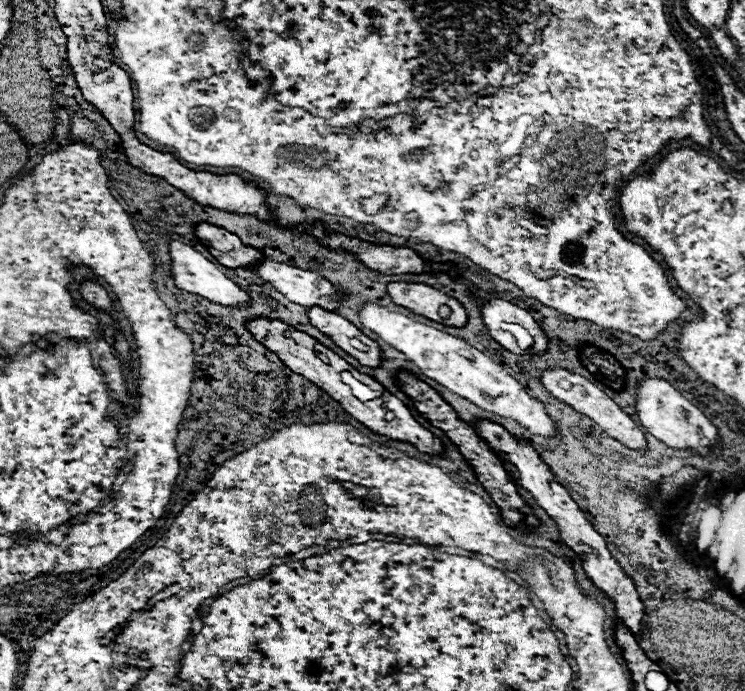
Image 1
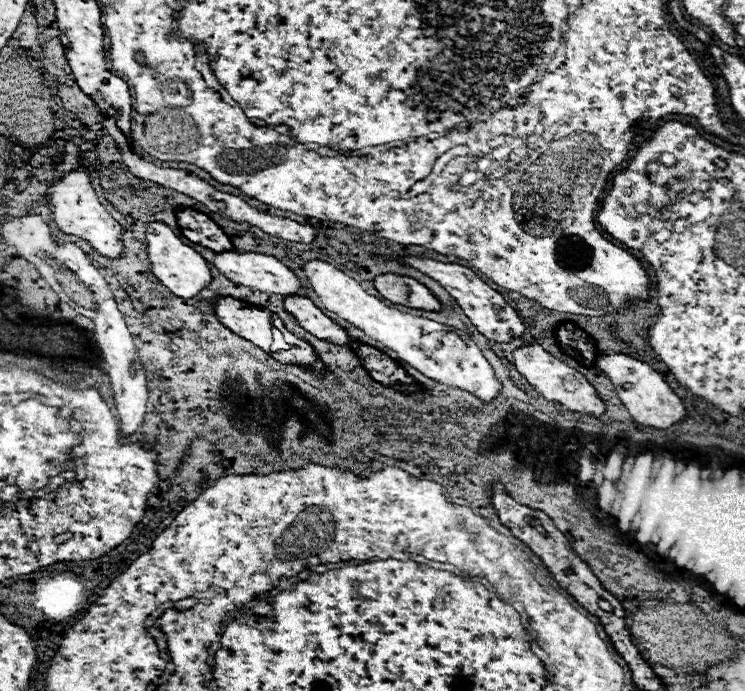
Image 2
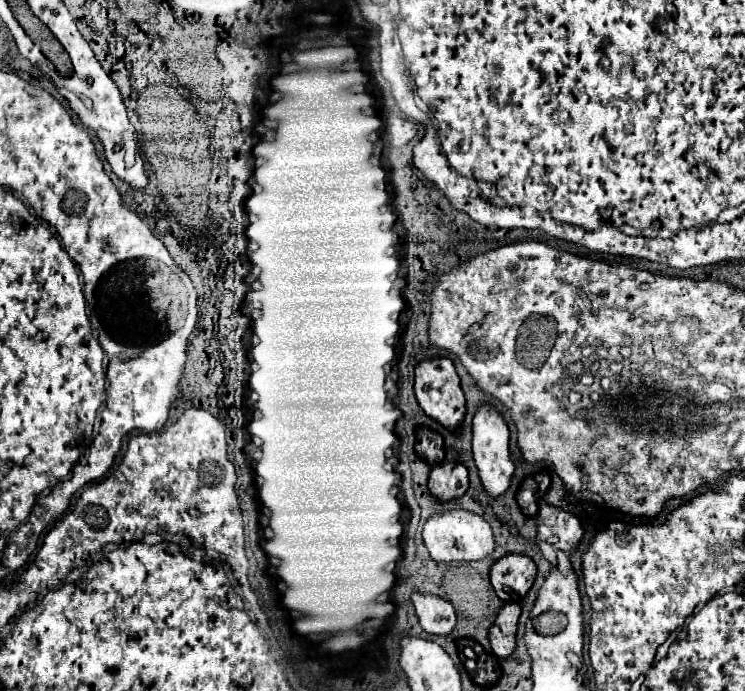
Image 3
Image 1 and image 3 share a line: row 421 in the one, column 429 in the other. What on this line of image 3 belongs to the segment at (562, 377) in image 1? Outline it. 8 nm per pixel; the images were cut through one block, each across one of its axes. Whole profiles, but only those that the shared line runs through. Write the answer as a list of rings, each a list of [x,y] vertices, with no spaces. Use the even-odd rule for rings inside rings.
[[[412,590],[410,600],[416,608],[416,616],[420,626],[430,634],[448,634],[456,624],[456,612],[448,600],[440,600],[440,596],[424,594],[420,590]]]

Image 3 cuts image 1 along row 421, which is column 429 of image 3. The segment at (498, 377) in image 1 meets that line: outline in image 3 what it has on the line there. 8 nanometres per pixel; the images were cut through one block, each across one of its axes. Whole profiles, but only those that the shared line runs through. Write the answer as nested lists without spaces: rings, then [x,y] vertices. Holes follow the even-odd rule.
[[[466,508],[432,512],[432,516],[422,526],[422,538],[430,556],[436,562],[470,562],[486,558],[494,550],[494,536],[490,524],[482,516]]]

